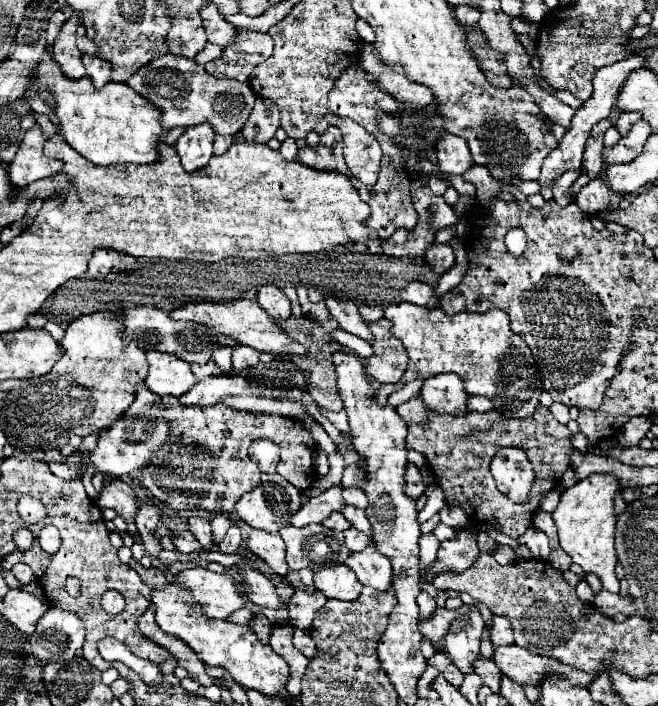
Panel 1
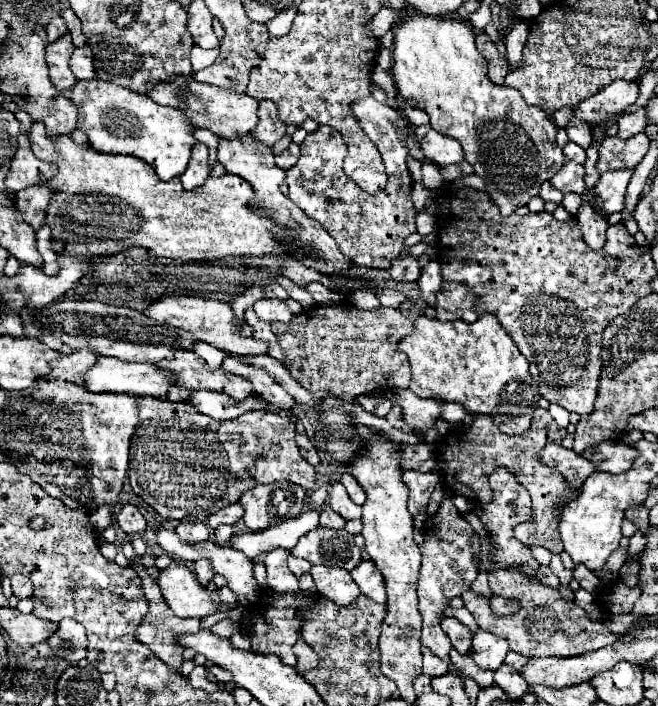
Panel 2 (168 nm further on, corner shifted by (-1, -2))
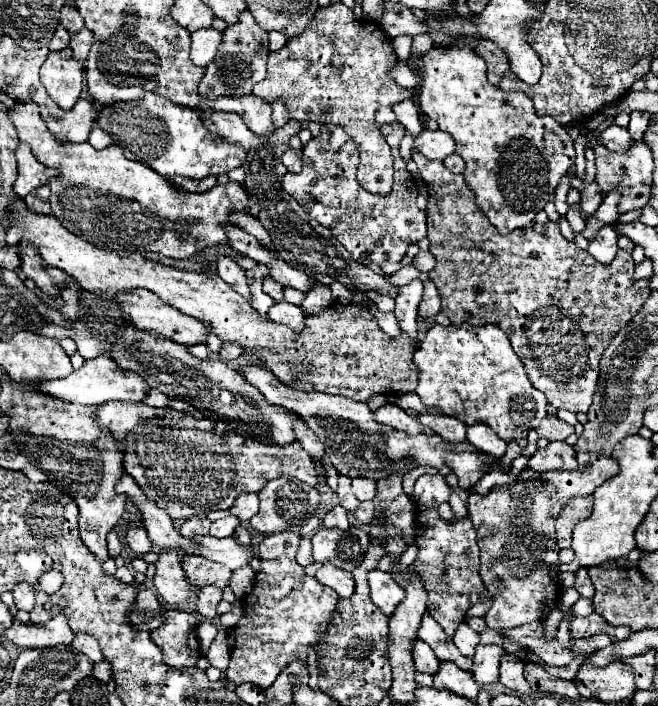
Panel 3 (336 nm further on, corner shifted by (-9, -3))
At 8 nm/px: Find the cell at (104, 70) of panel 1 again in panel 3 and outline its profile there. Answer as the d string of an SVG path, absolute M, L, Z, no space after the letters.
M83 29L81 33L73 35L73 37L71 37L73 57L75 57L77 61L87 61L87 53L89 53L89 49L91 49L93 41L95 41L95 39L93 39L93 35L91 35L91 31L89 31L89 29Z

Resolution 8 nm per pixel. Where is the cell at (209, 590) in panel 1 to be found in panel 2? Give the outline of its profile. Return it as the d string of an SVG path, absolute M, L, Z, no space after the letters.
M171 562L167 568L159 570L157 584L167 606L179 618L205 618L219 608L213 594L203 588L193 572L181 562Z

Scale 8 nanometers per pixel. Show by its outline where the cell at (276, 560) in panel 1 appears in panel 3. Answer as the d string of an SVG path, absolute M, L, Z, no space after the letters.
M281 531L281 533L269 535L259 543L261 573L255 579L255 587L247 595L249 603L245 607L245 615L233 629L235 645L231 651L231 663L227 669L227 677L237 685L247 681L261 689L267 689L291 661L300 659L307 665L307 647L309 645L317 647L319 631L325 631L329 617L335 611L335 603L337 603L339 595L333 589L321 585L315 577L309 577L305 573L305 569L295 561L299 545L301 545L301 537L293 531Z

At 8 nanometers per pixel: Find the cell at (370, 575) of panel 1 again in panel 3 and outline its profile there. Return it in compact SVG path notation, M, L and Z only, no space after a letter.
M373 569L369 573L369 589L371 589L371 599L373 603L385 613L393 615L395 607L403 601L405 591L391 579L389 573Z

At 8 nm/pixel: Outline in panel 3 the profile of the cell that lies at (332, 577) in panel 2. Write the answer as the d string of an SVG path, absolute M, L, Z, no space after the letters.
M323 563L323 567L317 571L317 581L331 587L339 597L347 599L355 593L355 579L351 573L335 567L333 563Z

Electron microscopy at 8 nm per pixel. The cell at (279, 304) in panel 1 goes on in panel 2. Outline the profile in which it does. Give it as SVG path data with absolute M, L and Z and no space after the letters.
M263 298L259 302L255 302L255 314L259 320L267 320L267 322L291 322L293 314L291 310L287 308L287 304L283 300L269 300L269 298Z

